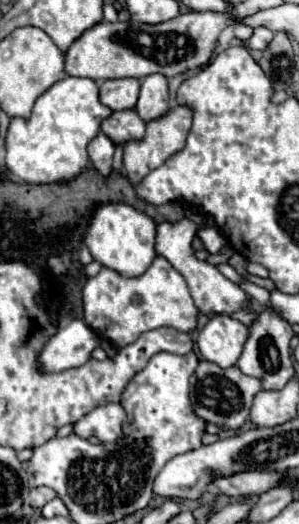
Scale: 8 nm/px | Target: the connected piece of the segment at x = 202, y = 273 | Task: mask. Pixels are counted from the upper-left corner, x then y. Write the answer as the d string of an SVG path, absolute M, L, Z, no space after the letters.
M181 219L179 223L161 223L161 225L157 225L157 245L155 245L155 249L161 257L165 257L185 277L185 281L189 285L189 291L191 291L191 297L195 299L195 305L197 305L199 313L201 315L211 315L211 313L233 315L239 309L251 307L253 299L241 287L237 287L227 277L223 277L217 271L217 267L213 267L209 263L203 263L195 257L191 241L193 241L197 231L199 231L199 225L191 219Z

